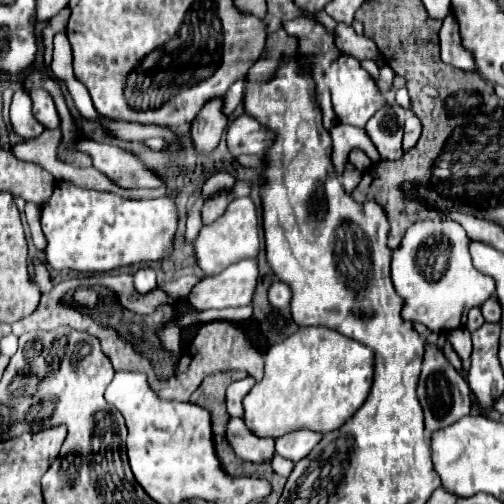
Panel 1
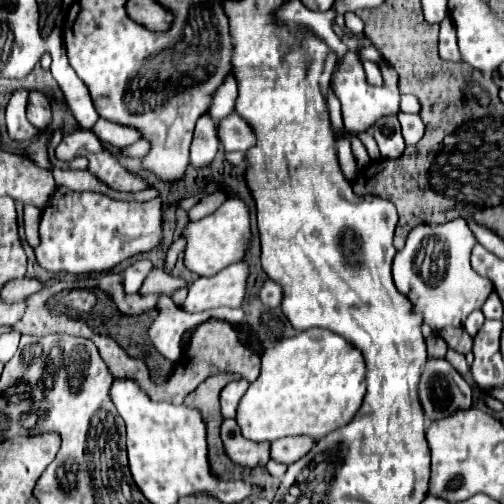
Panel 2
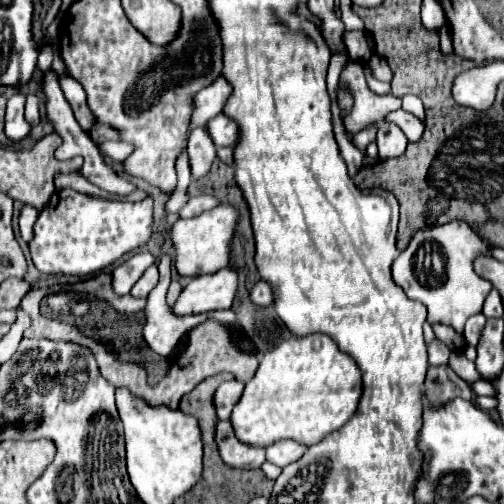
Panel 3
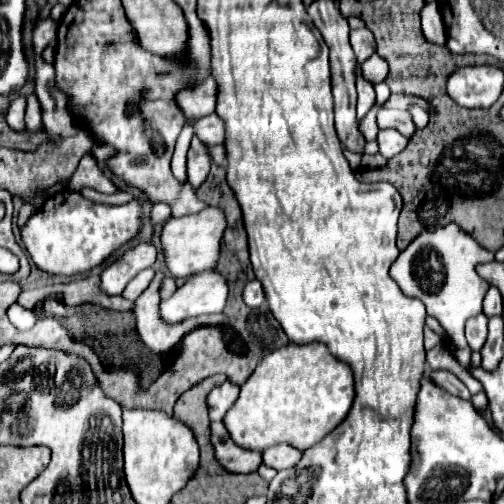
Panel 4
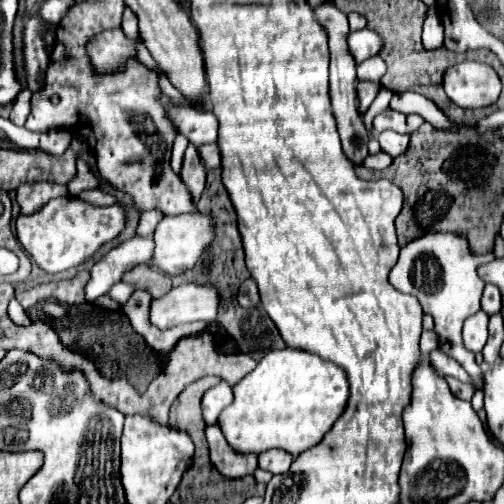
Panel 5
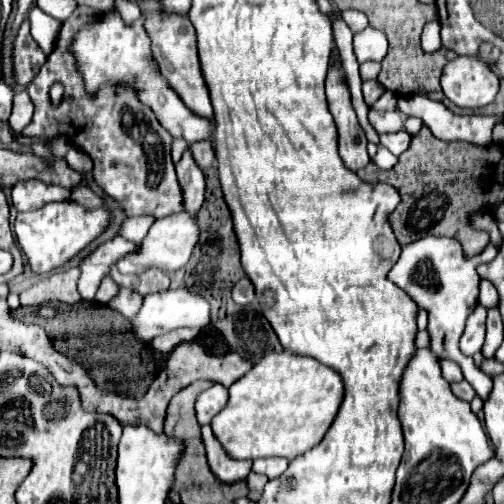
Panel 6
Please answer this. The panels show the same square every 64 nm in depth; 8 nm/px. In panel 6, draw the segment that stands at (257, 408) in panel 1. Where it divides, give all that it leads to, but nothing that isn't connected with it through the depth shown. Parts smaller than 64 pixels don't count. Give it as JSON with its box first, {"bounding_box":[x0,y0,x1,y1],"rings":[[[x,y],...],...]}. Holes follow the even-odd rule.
{"bounding_box":[210,350,344,460],"rings":[[[284,350],[284,352],[266,354],[240,380],[236,380],[228,388],[228,392],[230,398],[226,406],[212,418],[210,424],[214,436],[218,438],[226,454],[232,460],[256,460],[256,458],[272,458],[272,456],[292,460],[308,452],[316,444],[320,444],[320,440],[324,438],[326,430],[330,428],[338,412],[338,406],[344,396],[344,386],[340,376],[332,368],[320,364],[314,358],[296,356]]]}

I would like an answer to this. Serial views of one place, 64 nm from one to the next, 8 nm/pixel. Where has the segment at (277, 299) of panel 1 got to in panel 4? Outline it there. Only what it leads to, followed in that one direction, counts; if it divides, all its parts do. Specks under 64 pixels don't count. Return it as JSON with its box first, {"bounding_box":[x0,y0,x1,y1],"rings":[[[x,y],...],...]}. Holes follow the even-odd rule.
{"bounding_box":[242,280,266,308],"rings":[[[250,280],[246,286],[244,286],[244,292],[242,292],[242,300],[246,306],[250,308],[258,308],[266,302],[264,298],[264,292],[262,292],[262,284],[258,280]]]}

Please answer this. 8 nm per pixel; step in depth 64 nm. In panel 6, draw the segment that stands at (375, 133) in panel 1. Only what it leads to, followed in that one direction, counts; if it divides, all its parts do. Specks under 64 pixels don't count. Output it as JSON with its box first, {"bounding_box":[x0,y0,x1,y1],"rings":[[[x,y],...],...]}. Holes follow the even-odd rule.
{"bounding_box":[380,130,412,156],"rings":[[[398,130],[392,134],[382,134],[380,136],[380,144],[386,146],[394,156],[400,156],[408,146],[410,146],[412,136],[406,130]]]}

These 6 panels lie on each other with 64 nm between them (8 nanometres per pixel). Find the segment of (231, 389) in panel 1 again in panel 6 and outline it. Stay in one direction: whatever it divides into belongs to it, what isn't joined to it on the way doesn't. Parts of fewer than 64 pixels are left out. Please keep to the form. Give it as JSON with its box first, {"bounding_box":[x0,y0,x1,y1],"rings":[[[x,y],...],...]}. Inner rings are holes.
{"bounding_box":[196,384,228,424],"rings":[[[212,384],[208,390],[204,390],[198,398],[196,398],[196,418],[198,424],[210,424],[212,416],[216,416],[224,404],[228,402],[228,390],[220,384]]]}

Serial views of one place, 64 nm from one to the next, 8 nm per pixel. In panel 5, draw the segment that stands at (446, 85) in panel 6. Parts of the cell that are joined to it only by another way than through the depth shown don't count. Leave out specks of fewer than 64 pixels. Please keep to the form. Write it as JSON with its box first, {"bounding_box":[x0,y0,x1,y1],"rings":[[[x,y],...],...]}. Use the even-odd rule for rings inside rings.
{"bounding_box":[444,60,502,108],"rings":[[[464,60],[444,72],[444,90],[460,108],[484,108],[496,102],[502,84],[492,66]]]}

